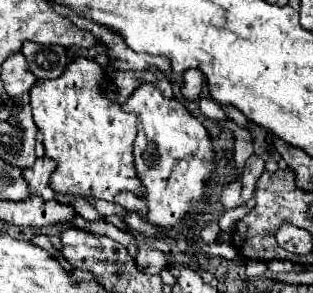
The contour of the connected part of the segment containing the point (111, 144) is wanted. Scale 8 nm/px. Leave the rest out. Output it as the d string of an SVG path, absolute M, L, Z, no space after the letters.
M78 57L70 61L56 79L38 79L30 89L34 123L42 133L46 155L56 161L50 185L56 193L92 195L122 205L126 211L146 215L146 203L140 199L144 187L134 171L132 143L136 137L136 115L126 113L120 103L102 93L104 67L92 59Z

